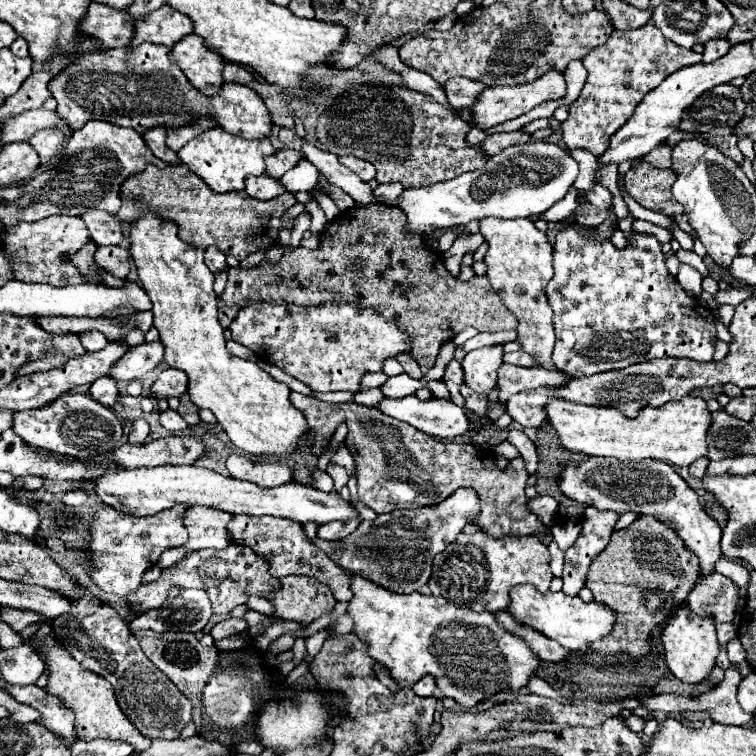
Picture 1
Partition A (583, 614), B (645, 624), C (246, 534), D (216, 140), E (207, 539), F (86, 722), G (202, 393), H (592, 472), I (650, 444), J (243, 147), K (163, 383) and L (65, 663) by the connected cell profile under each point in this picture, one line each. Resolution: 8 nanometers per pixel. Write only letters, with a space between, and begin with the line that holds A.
A
B
C
D J
E
F L
G
H
I
K

